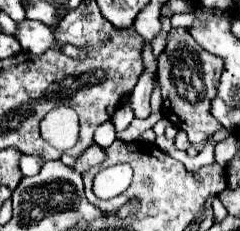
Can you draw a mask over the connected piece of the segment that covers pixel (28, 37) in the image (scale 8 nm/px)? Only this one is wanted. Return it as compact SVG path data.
M30 19L20 23L18 41L24 51L30 51L34 55L42 55L48 49L56 47L54 29L42 21L30 21Z

